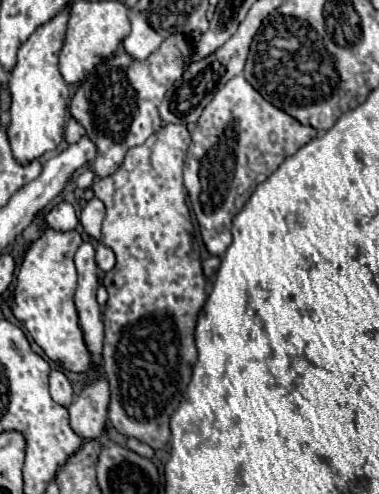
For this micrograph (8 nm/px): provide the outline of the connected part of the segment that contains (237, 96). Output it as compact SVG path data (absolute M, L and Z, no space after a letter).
M244 75L230 79L206 105L202 117L196 123L196 129L192 131L192 145L184 159L184 187L188 189L192 209L200 223L202 239L210 255L222 257L228 245L232 243L232 235L230 235L232 219L250 199L254 187L264 179L268 179L268 175L284 161L284 155L286 157L294 155L302 145L306 145L306 141L300 141L304 137L300 131L296 131L298 127L300 125L294 117L276 109L266 99L262 99L262 95L244 79Z

